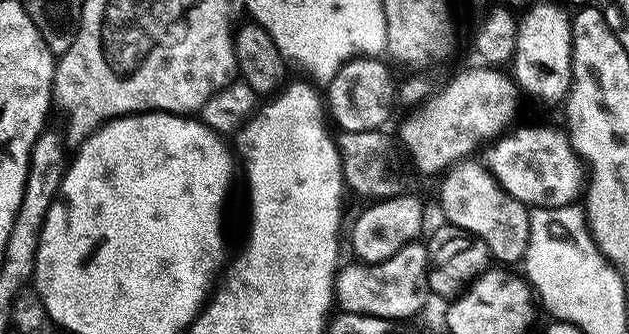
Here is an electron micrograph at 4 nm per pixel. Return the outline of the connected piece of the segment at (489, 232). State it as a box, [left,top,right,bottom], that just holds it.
[439,157,531,265]

